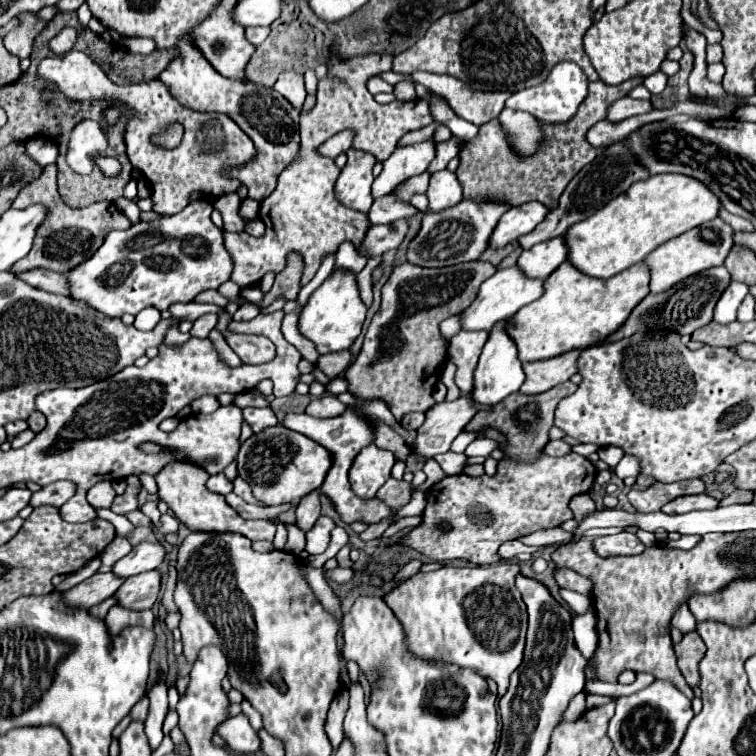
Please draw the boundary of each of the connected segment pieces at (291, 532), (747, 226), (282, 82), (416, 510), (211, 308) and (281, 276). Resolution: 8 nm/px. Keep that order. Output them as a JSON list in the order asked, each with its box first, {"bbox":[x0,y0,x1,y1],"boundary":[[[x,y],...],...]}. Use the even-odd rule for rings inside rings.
[{"bbox":[284,524,306,555],"boundary":[[[286,524],[286,528],[288,535],[284,551],[292,553],[292,555],[298,555],[306,547],[305,533],[302,533],[295,524]]]},{"bbox":[718,209,754,231],"boundary":[[[720,209],[718,217],[720,217],[720,219],[724,219],[724,221],[728,221],[728,225],[730,225],[734,231],[752,231],[752,229],[754,229],[750,221],[746,221],[744,217],[736,217],[736,215],[728,213],[726,209]]]},{"bbox":[274,73,306,109],"boundary":[[[282,73],[274,85],[274,89],[292,103],[294,109],[302,109],[304,99],[306,99],[306,91],[304,91],[304,79],[298,73]]]},{"bbox":[393,492,426,523],"boundary":[[[415,492],[410,502],[402,507],[400,511],[394,517],[393,523],[397,522],[399,519],[408,517],[408,516],[421,516],[426,506],[426,493],[424,492]]]},{"bbox":[168,301,222,322],"boundary":[[[195,301],[189,303],[176,303],[169,307],[168,311],[172,316],[180,320],[188,320],[194,322],[198,317],[206,313],[220,313],[222,309],[214,304],[197,303]]]},{"bbox":[260,251,304,307],"boundary":[[[294,251],[288,253],[286,255],[286,267],[275,276],[272,291],[268,291],[268,295],[264,297],[260,307],[266,307],[278,295],[284,295],[286,299],[296,299],[296,295],[300,291],[302,271],[304,271],[304,261],[302,261],[300,253],[294,253]]]}]

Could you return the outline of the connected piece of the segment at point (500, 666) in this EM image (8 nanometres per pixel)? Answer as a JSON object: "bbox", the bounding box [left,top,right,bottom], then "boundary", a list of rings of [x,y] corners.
{"bbox":[384,561,526,697],"boundary":[[[508,561],[484,567],[442,567],[432,573],[416,573],[384,599],[402,623],[412,655],[476,669],[482,677],[496,681],[502,697],[510,675],[522,663],[526,641],[526,605],[514,587],[518,571],[520,567]]]}

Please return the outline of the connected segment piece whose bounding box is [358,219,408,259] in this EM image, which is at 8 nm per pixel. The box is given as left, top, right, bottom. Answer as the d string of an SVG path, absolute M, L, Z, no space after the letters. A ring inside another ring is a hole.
M404 219L394 221L390 225L372 225L368 229L362 245L358 247L358 255L372 259L372 257L386 253L388 249L396 249L404 239L406 229L408 229L408 225Z

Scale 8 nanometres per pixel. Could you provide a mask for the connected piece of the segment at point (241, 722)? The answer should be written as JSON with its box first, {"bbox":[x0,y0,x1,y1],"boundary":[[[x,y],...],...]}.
{"bbox":[216,715,260,755],"boundary":[[[246,715],[230,717],[228,721],[222,721],[216,727],[216,733],[226,741],[228,749],[236,755],[248,755],[254,753],[256,747],[260,747],[260,739],[252,725],[248,723]]]}

